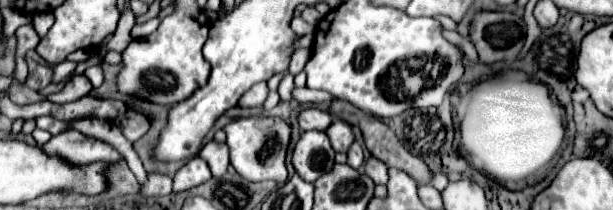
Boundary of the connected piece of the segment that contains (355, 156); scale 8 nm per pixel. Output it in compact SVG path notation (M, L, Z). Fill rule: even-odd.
M354 142L350 147L350 152L346 152L348 160L346 164L352 166L352 168L360 168L364 164L364 150L361 144Z

